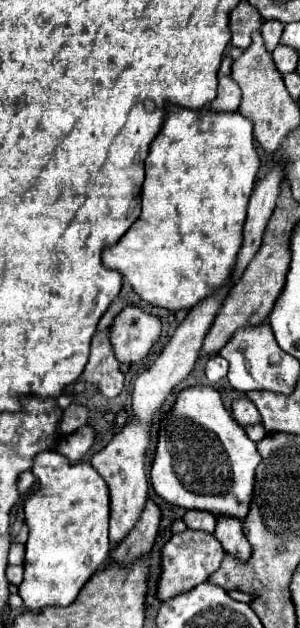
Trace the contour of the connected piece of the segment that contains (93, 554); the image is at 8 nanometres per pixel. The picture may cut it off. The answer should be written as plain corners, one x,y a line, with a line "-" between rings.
56,450
40,452
34,458
34,476
40,488
24,504
28,542
24,558
24,580
18,594
28,610
44,606
68,606
82,586
108,560
108,516
110,494
104,478
87,462
70,464

